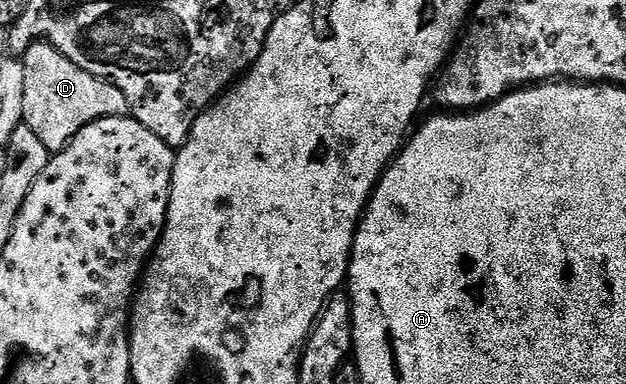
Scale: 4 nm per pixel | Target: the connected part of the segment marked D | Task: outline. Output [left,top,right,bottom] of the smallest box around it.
[20,42,129,153]

